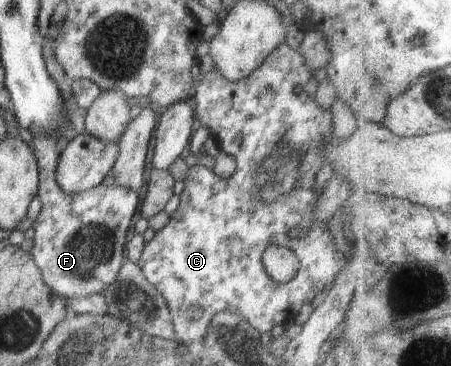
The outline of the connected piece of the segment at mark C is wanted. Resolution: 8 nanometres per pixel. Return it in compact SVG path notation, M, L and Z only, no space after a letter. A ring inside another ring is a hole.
M287 43L277 46L275 50L265 59L265 62L256 68L255 71L247 75L247 78L241 78L237 81L229 81L214 68L211 72L201 75L196 81L195 87L193 88L191 102L194 106L195 112L197 112L197 118L201 121L201 124L205 128L209 128L211 134L216 138L219 143L220 148L230 154L236 160L237 170L233 176L227 178L221 178L217 176L213 169L204 167L203 165L193 165L188 168L187 177L184 179L184 189L180 194L180 203L171 216L169 216L169 222L159 231L155 232L155 236L149 242L145 243L143 246L143 252L138 259L137 264L141 268L142 273L145 275L147 282L151 283L151 286L155 287L155 290L159 291L159 294L163 296L163 300L167 302L169 307L169 314L171 314L171 322L173 322L173 328L175 329L175 334L177 334L178 341L181 343L188 340L198 341L203 343L205 340L205 334L211 326L211 322L217 317L220 312L235 312L239 314L239 318L245 322L249 322L255 330L260 333L269 333L275 326L279 324L288 324L295 319L301 306L311 302L317 294L323 290L326 290L335 280L337 274L343 270L345 262L347 260L346 251L342 247L342 242L340 240L340 230L339 228L329 227L328 224L318 224L313 218L315 218L315 207L317 206L317 199L320 197L318 194L313 194L311 190L303 190L298 188L305 182L303 178L303 173L307 168L308 162L317 159L317 162L321 162L324 158L325 152L323 152L324 147L334 139L335 134L342 129L343 121L341 115L337 111L337 108L321 108L317 101L315 100L315 93L317 92L318 82L315 79L314 73L309 71L307 64L299 51L289 48ZM296 88L301 88L301 92L297 92ZM318 224L318 228L315 232L309 234L301 234L297 238L289 237L289 231L295 227L300 230L313 231L313 227ZM275 244L277 246L283 246L289 248L291 252L295 253L295 256L300 261L299 272L297 276L290 280L288 283L278 283L275 282L265 272L263 268L263 262L261 262L261 256L265 252L267 246ZM189 308L201 308L201 318L199 320L193 320L187 312Z

